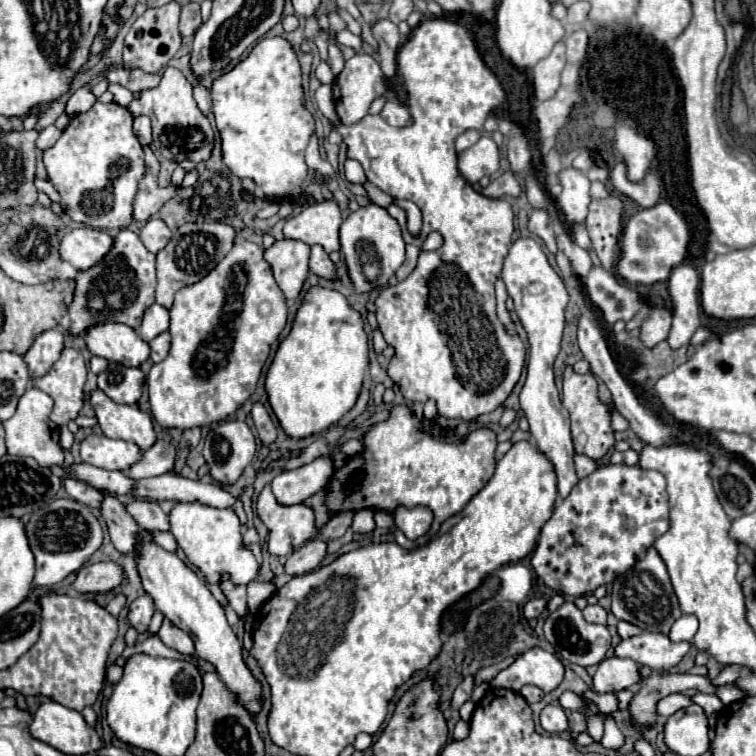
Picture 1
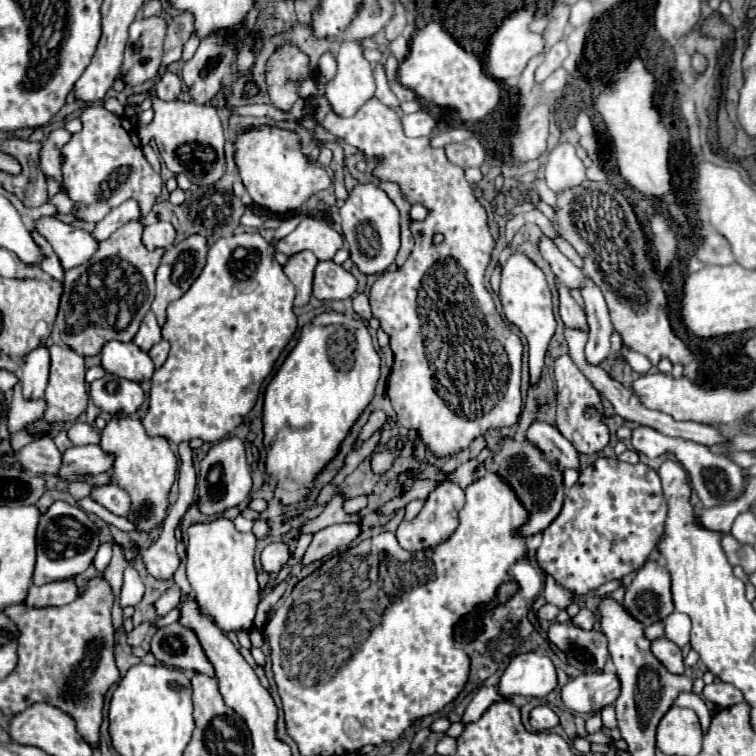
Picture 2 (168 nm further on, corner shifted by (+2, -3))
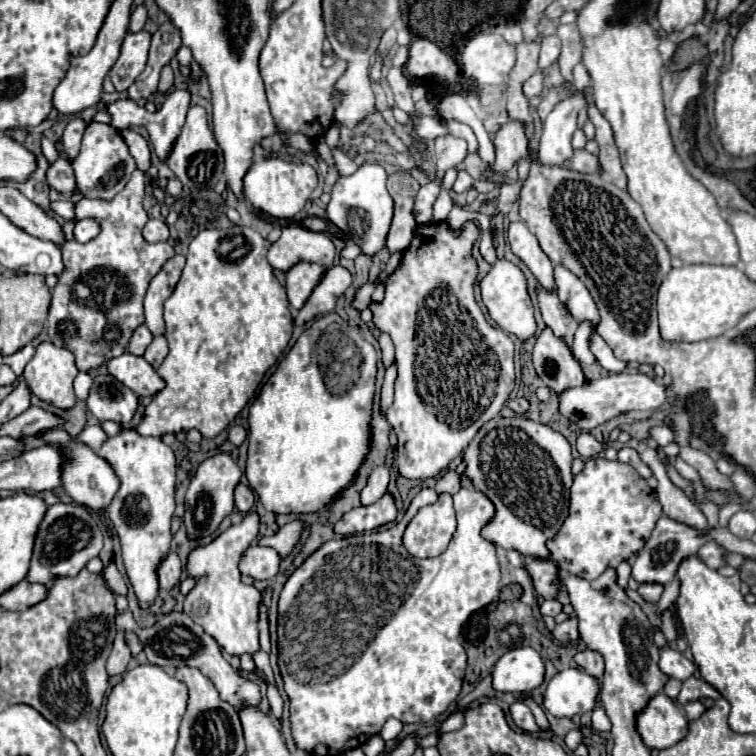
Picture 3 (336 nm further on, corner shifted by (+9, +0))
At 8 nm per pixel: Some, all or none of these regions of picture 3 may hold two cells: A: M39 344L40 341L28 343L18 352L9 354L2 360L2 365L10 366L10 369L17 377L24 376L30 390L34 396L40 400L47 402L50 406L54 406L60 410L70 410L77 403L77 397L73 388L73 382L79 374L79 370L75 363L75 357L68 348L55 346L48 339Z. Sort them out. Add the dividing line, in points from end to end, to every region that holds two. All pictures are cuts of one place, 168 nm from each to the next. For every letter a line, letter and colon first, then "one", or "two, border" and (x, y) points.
A: two, border (36, 344), (33, 355), (25, 364), (23, 375)

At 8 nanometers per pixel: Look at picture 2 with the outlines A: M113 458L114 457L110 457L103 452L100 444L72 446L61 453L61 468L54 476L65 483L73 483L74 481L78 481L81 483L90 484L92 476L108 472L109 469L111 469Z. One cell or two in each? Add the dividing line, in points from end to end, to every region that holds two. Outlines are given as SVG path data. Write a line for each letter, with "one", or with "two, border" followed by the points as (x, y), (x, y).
A: one

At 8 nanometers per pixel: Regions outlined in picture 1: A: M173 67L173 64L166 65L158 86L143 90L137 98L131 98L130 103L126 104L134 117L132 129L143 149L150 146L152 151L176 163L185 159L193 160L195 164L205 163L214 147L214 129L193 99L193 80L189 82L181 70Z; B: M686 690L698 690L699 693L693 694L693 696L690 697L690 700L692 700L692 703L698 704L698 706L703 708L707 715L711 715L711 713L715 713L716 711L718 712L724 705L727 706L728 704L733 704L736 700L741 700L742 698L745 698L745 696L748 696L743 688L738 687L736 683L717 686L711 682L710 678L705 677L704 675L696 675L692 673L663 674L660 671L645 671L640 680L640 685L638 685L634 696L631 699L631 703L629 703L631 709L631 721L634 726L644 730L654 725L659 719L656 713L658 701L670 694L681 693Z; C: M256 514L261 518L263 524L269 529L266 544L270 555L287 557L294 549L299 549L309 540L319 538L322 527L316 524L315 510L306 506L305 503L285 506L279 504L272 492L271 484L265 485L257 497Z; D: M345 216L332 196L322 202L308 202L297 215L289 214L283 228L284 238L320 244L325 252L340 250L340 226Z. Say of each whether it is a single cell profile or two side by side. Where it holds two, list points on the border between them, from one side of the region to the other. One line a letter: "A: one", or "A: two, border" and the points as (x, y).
A: two, border (134, 117), (141, 114), (149, 119), (151, 127), (150, 145)
B: two, border (699, 693), (704, 692), (716, 696), (723, 705)
C: one
D: one

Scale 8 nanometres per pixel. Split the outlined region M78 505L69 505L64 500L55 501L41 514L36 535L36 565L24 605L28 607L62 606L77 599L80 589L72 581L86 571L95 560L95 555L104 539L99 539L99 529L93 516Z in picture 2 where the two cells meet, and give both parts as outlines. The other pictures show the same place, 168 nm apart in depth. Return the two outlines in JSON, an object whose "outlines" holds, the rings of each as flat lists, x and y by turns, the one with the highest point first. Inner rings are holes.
{"outlines":[[[65,499,55,501,41,514,36,535,36,565,32,584,40,586,52,581,72,579,92,565,104,539,99,539,99,529,93,523,95,519,87,514,78,505,69,505]],[[72,579,52,581,40,586,31,584,24,605,37,608,67,605,75,601,79,593,80,589]]]}

